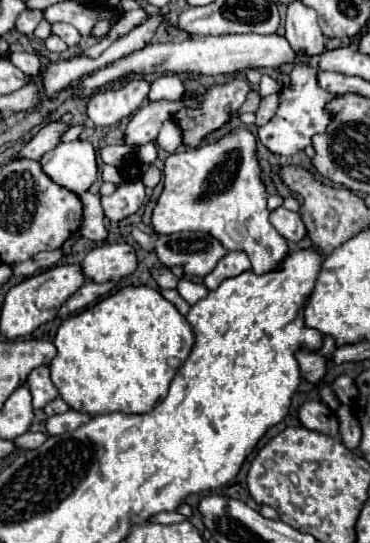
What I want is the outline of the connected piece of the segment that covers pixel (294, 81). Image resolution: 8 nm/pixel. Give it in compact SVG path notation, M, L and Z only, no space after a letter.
M295 65L291 71L291 87L281 91L281 105L275 113L275 117L259 127L257 137L259 141L277 155L293 155L297 151L303 151L307 145L311 145L311 137L317 133L323 133L331 121L331 115L325 111L325 103L333 99L333 95L317 85L317 69L309 65Z

